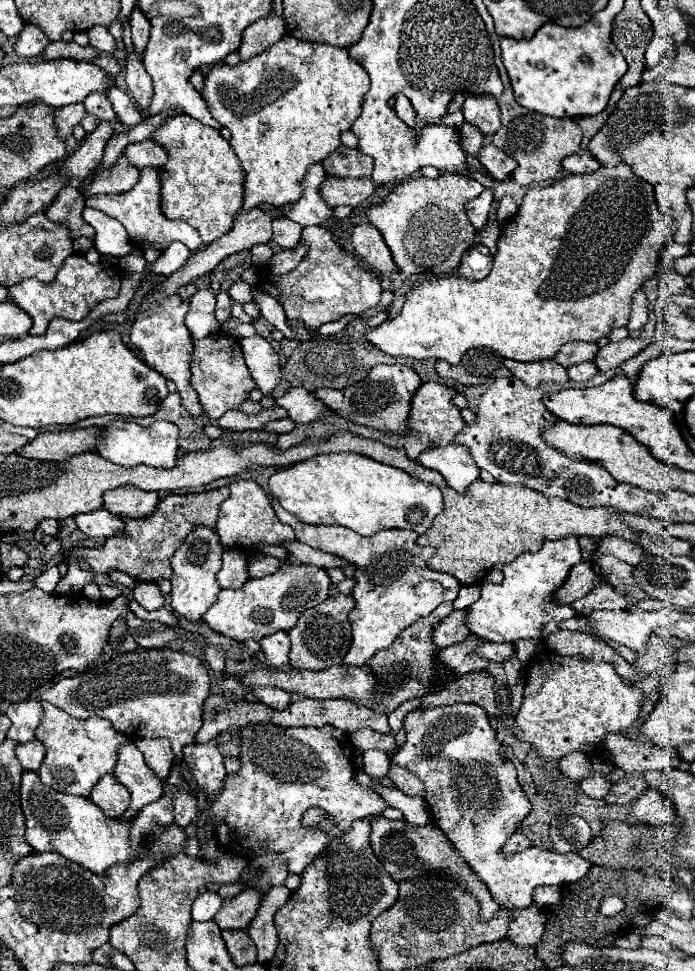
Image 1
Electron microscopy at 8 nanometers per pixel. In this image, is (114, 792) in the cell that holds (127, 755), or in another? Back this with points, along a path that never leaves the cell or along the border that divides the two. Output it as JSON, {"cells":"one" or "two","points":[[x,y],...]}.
{"cells":"two","points":[[111,774],[130,792],[131,801],[128,813]]}

